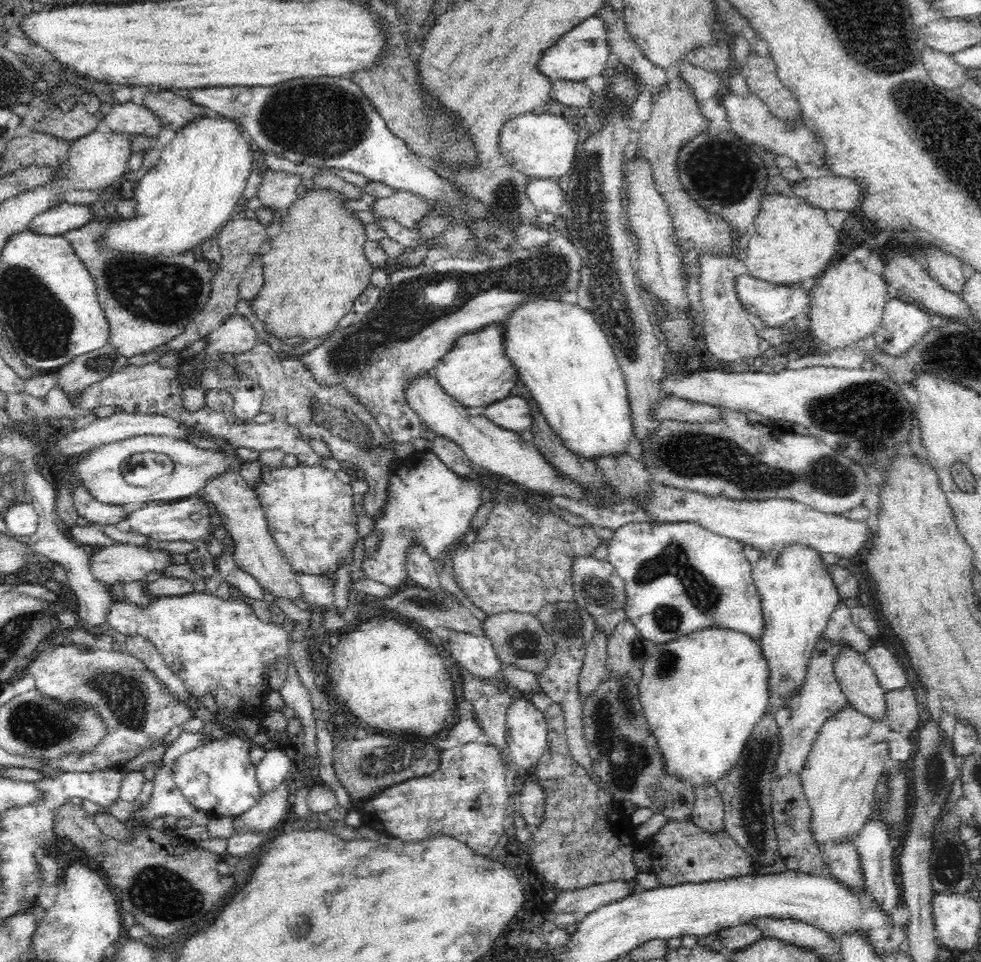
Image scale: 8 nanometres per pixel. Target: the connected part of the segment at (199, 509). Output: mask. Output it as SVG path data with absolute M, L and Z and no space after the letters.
M194 494L177 501L168 502L149 502L143 504L139 509L129 510L126 508L125 515L121 518L117 527L132 532L132 534L142 534L149 536L158 542L170 542L173 540L195 541L199 538L210 540L208 532L212 524L206 501Z

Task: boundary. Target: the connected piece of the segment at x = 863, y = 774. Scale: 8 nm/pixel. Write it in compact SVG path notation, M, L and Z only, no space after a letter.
M850 704L849 708L830 718L824 727L820 728L813 750L809 753L801 771L804 793L812 805L811 824L816 843L832 837L841 839L846 835L854 836L864 824L864 820L870 816L872 787L879 772L884 771L884 764L888 759L888 744L890 743L888 733L887 727L862 717L850 707Z

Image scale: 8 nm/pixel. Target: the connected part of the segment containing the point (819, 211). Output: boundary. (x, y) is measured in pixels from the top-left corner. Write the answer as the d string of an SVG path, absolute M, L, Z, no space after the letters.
M772 192L760 200L759 212L748 234L748 274L758 278L791 283L808 276L819 276L836 259L843 239L832 226L828 212L794 193Z

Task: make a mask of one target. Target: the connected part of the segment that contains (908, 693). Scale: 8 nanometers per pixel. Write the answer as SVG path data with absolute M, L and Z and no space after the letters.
M904 686L888 692L889 716L892 730L898 732L914 732L920 726L920 708L918 698L912 686Z

